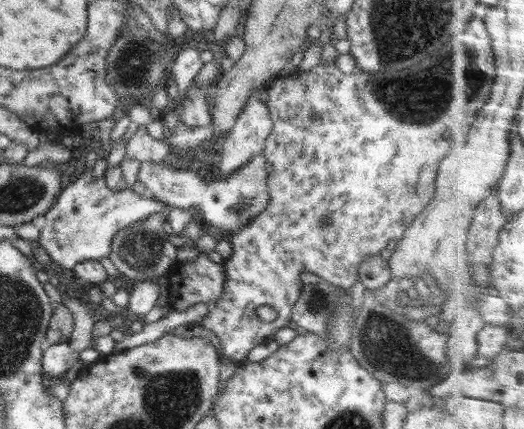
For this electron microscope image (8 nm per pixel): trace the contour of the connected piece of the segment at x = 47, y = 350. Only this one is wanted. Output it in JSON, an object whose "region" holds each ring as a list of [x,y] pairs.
{"region":[[[68,343],[46,344],[43,348],[42,370],[52,380],[65,376],[79,358]]]}

